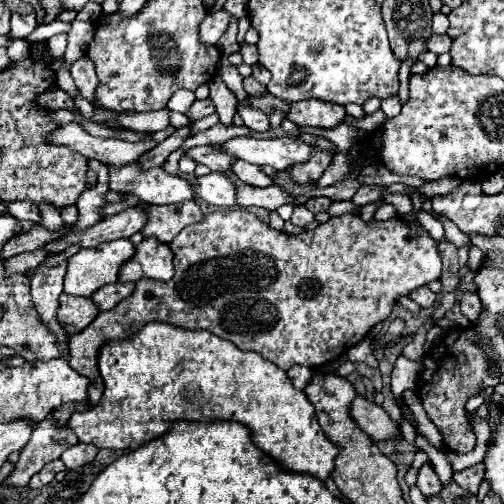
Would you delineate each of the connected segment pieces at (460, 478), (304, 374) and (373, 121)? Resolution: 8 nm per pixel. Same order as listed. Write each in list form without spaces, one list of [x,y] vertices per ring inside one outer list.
[[[475,464],[475,466],[469,466],[469,468],[453,474],[453,482],[473,494],[477,494],[481,480],[483,480],[483,464]]]
[[[293,366],[293,368],[287,372],[287,376],[289,376],[291,384],[293,384],[297,390],[303,390],[303,388],[309,384],[309,380],[311,380],[313,370],[309,370],[309,368],[305,368],[305,366]]]
[[[377,110],[377,112],[371,114],[371,116],[363,116],[361,120],[355,120],[355,118],[351,118],[351,116],[345,118],[347,124],[353,124],[357,130],[367,130],[367,132],[373,132],[373,130],[381,128],[381,124],[383,124],[385,120],[387,120],[387,116],[383,114],[383,110]]]

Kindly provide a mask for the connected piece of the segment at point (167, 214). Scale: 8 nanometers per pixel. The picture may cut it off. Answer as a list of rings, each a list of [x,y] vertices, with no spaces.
[[[193,200],[171,206],[151,206],[151,204],[141,206],[145,206],[147,212],[147,222],[141,228],[141,234],[145,238],[155,236],[163,244],[169,244],[185,226],[191,226],[203,218],[201,208]]]

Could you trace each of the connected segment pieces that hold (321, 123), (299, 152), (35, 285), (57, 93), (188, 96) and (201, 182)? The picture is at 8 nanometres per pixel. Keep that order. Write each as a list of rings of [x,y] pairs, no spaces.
[[[303,100],[291,104],[287,118],[297,126],[311,128],[335,128],[347,116],[345,108],[339,104],[321,104],[321,100]]]
[[[277,136],[277,138],[233,138],[223,144],[223,150],[251,164],[273,166],[275,170],[287,170],[295,164],[303,164],[311,156],[309,144],[299,136]]]
[[[65,262],[55,268],[37,266],[35,276],[31,278],[31,296],[37,306],[41,320],[49,326],[49,330],[59,338],[61,352],[69,352],[65,342],[65,330],[57,322],[57,308],[59,308],[59,294],[63,292],[63,276],[65,276]]]
[[[49,90],[39,96],[39,104],[47,110],[77,110],[73,100],[63,90]]]
[[[181,90],[181,92],[175,92],[167,104],[169,110],[175,110],[175,112],[181,112],[181,114],[187,114],[191,104],[195,102],[195,94],[189,92],[189,90]]]
[[[211,172],[207,176],[197,178],[197,186],[193,186],[193,194],[199,200],[205,200],[215,206],[237,206],[237,186],[221,172]]]

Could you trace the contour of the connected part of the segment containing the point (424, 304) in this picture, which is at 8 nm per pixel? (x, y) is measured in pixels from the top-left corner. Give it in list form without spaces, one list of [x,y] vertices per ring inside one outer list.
[[[421,286],[421,288],[413,290],[413,292],[409,294],[409,298],[411,298],[413,302],[417,302],[421,308],[429,308],[429,306],[433,306],[433,302],[435,302],[437,296],[435,296],[427,286]]]

